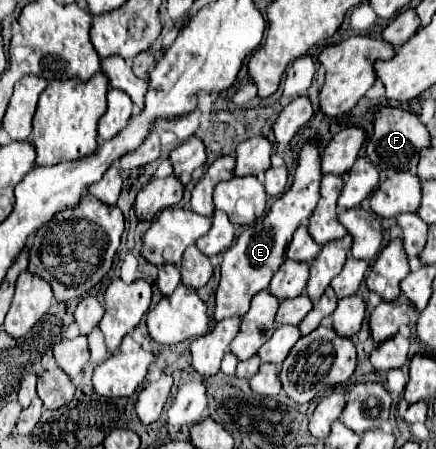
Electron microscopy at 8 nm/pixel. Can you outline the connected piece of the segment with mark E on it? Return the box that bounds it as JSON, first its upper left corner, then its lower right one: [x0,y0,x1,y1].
[214,141,322,321]

